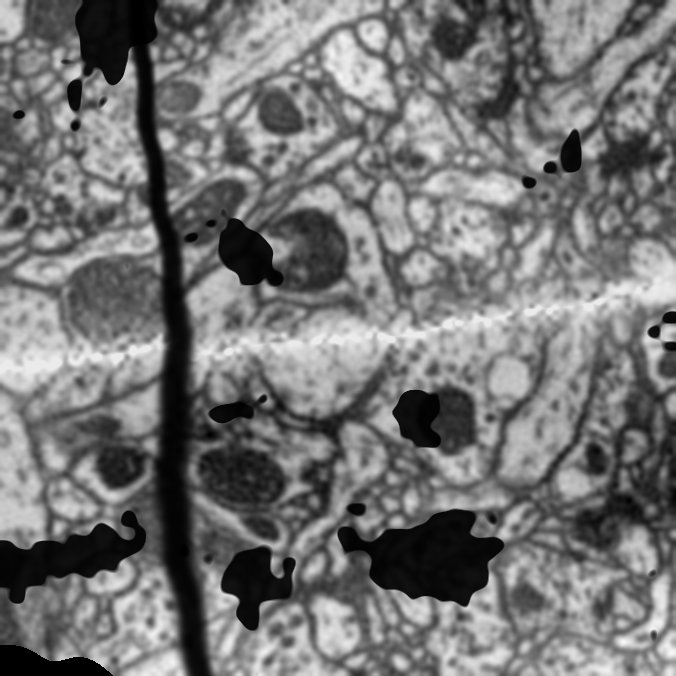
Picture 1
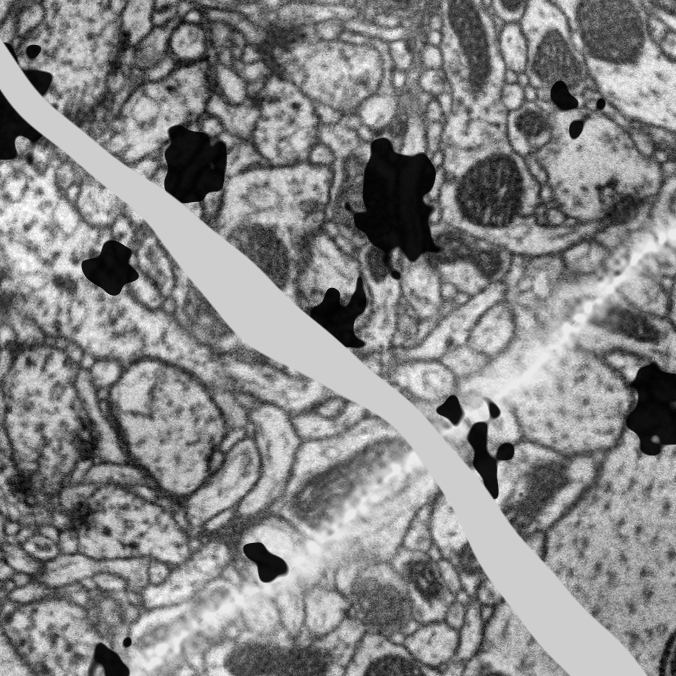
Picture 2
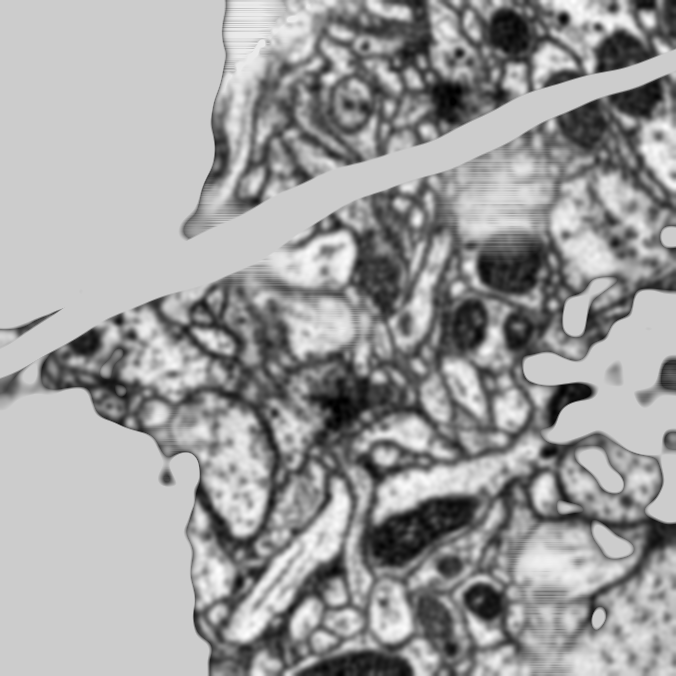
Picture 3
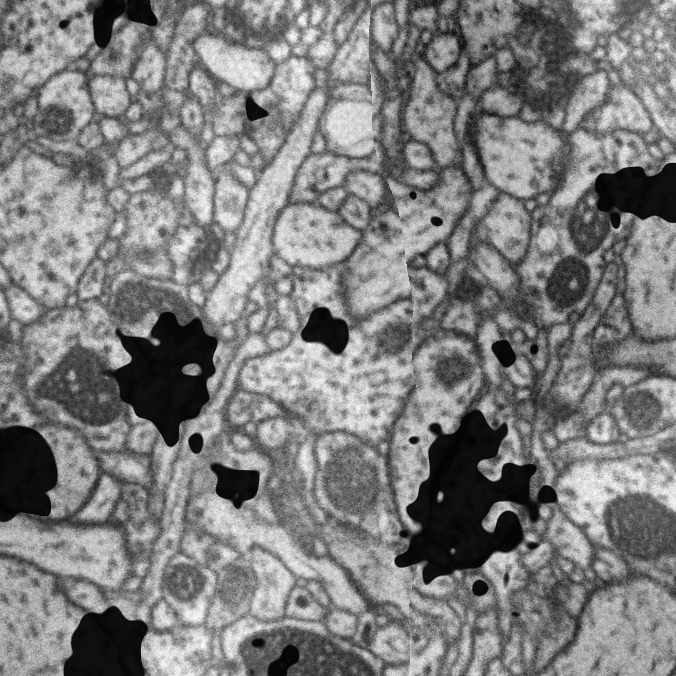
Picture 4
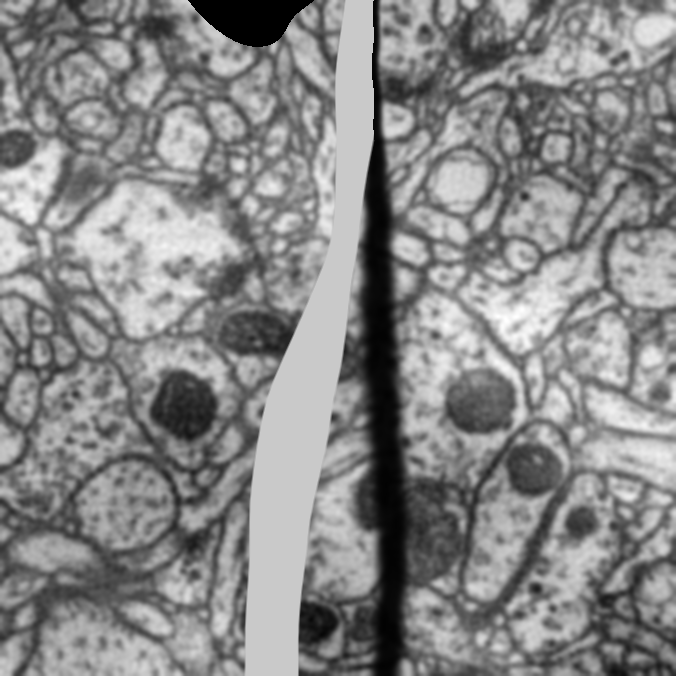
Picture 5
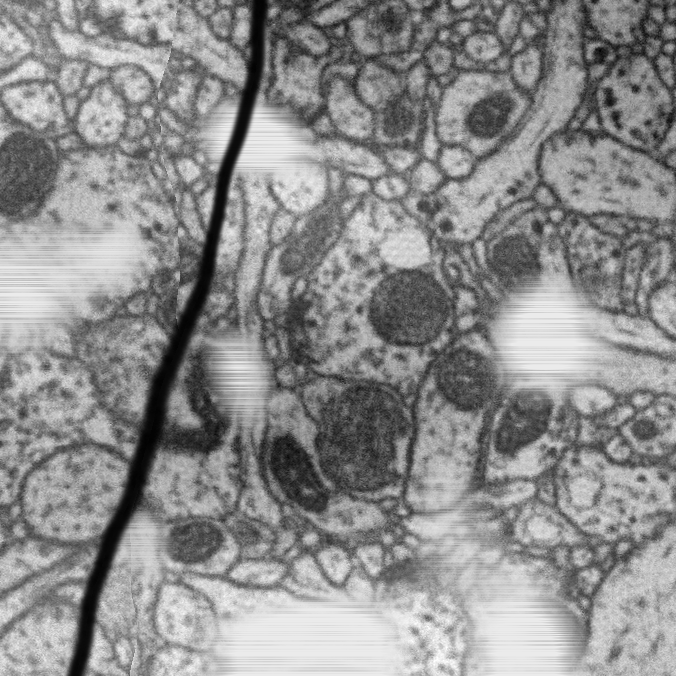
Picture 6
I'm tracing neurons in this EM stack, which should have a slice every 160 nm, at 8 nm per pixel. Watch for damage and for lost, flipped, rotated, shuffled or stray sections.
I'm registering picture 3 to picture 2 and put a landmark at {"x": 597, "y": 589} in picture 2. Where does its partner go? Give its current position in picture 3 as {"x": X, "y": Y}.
{"x": 640, "y": 660}

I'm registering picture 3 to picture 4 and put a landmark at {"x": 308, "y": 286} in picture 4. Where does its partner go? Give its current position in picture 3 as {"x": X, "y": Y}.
{"x": 339, "y": 300}

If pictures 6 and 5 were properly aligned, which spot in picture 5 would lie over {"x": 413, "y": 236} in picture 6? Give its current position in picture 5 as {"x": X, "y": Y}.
{"x": 486, "y": 328}

